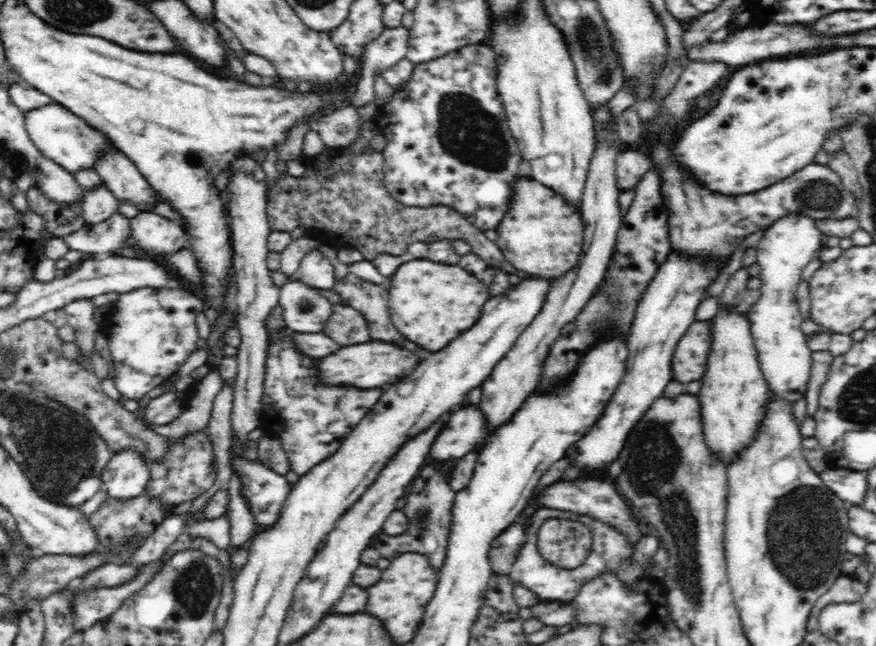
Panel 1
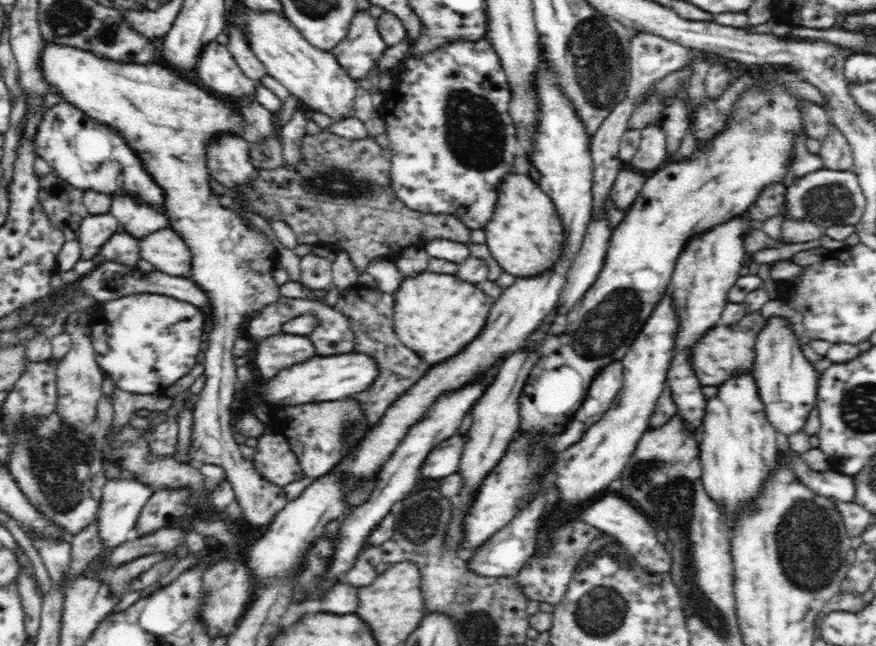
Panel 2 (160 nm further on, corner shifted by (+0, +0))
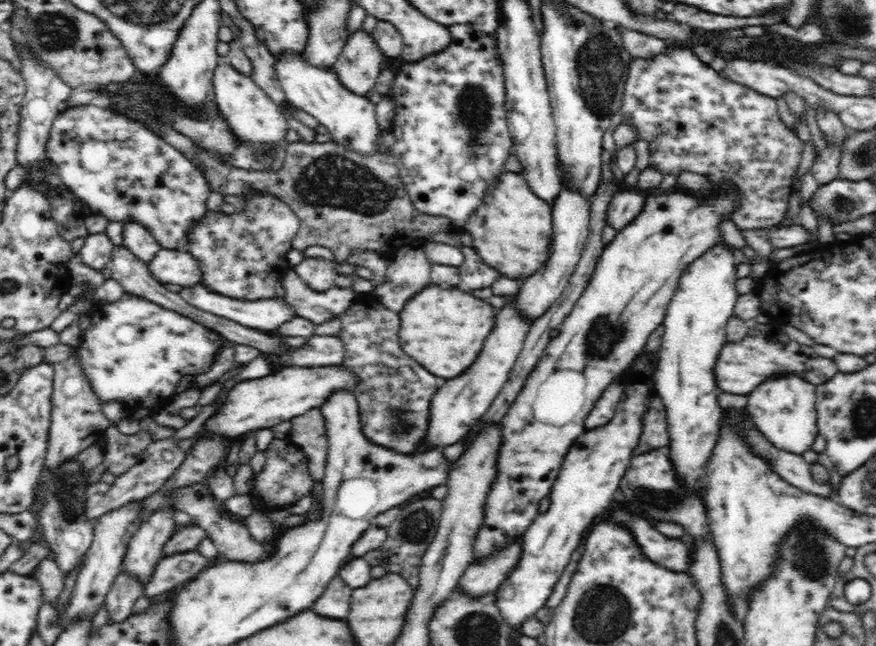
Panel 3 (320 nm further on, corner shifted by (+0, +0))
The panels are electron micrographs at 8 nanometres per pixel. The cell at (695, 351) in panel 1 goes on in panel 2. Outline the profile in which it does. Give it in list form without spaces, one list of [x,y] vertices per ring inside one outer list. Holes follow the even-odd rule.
[[[749,311],[738,324],[722,326],[717,324],[700,341],[690,348],[690,365],[703,386],[718,386],[726,382],[730,376],[742,374],[742,372],[753,372],[754,364],[754,342],[759,333],[766,326],[766,318],[758,311]]]

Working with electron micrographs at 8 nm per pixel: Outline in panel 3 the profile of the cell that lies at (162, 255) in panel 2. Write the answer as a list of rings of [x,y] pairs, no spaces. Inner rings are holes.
[[[160,248],[158,254],[148,262],[152,276],[163,284],[176,284],[184,288],[202,283],[202,271],[198,261],[190,252],[181,249]]]

